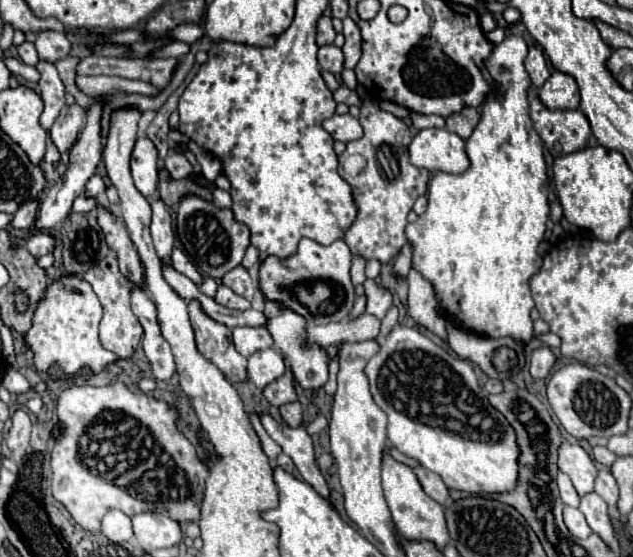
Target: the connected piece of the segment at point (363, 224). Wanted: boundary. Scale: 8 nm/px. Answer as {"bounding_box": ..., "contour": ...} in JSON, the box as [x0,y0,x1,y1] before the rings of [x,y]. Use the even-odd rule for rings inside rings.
{"bounding_box":[338,95,430,265],"contour":[[[370,95],[360,97],[362,99],[362,113],[360,113],[360,125],[364,129],[364,135],[356,141],[346,143],[346,151],[338,157],[340,159],[340,175],[348,185],[352,187],[352,197],[356,203],[356,219],[348,227],[344,241],[348,243],[354,257],[362,257],[364,261],[376,259],[382,265],[392,263],[396,255],[400,253],[402,245],[406,243],[404,227],[406,227],[406,215],[412,211],[414,201],[426,193],[430,171],[418,169],[408,159],[408,145],[412,141],[412,135],[398,119],[396,115],[380,109]],[[348,155],[362,155],[366,159],[366,167],[358,175],[348,175],[342,169],[342,163]]]}

